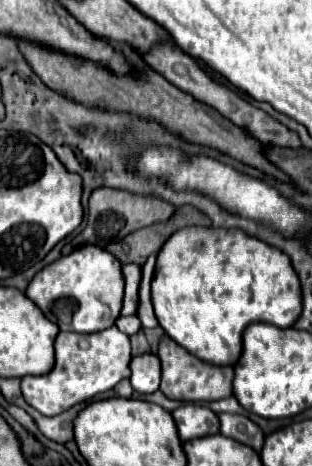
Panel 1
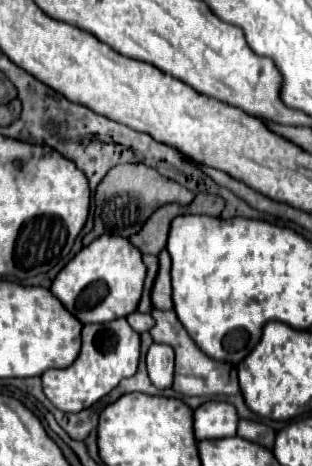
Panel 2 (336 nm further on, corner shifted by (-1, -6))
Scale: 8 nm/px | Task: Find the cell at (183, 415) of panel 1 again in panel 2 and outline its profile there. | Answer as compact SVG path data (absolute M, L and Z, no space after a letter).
M206 402L194 410L194 436L196 440L228 438L236 434L238 414L228 402Z

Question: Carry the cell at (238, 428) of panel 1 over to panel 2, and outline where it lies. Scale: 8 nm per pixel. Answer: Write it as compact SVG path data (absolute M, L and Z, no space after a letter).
M240 420L238 422L238 436L244 440L250 440L250 442L256 442L264 448L272 448L276 432L266 424L252 422L252 420Z

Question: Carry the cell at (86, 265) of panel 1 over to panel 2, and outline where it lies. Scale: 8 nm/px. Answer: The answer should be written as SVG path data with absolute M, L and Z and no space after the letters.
M100 236L82 248L54 278L50 292L66 306L66 310L82 324L110 322L132 314L138 308L146 266L142 254L126 238Z

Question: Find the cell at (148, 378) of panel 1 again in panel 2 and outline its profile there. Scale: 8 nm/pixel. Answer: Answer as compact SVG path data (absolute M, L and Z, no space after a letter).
M152 344L146 354L146 368L150 382L158 390L170 388L174 372L174 350L166 344Z

